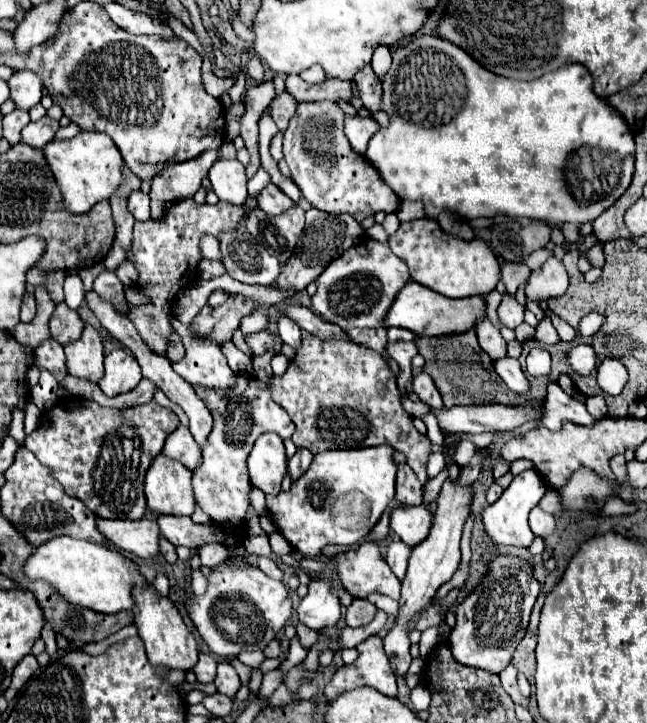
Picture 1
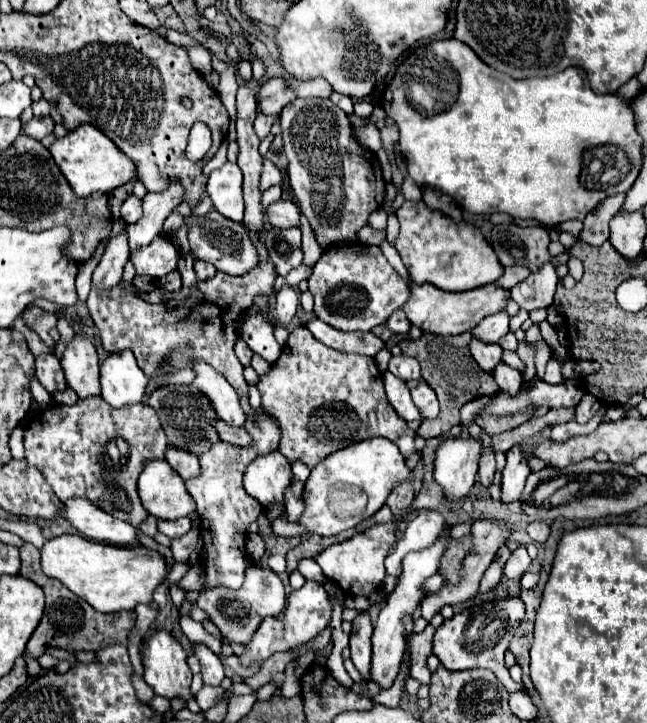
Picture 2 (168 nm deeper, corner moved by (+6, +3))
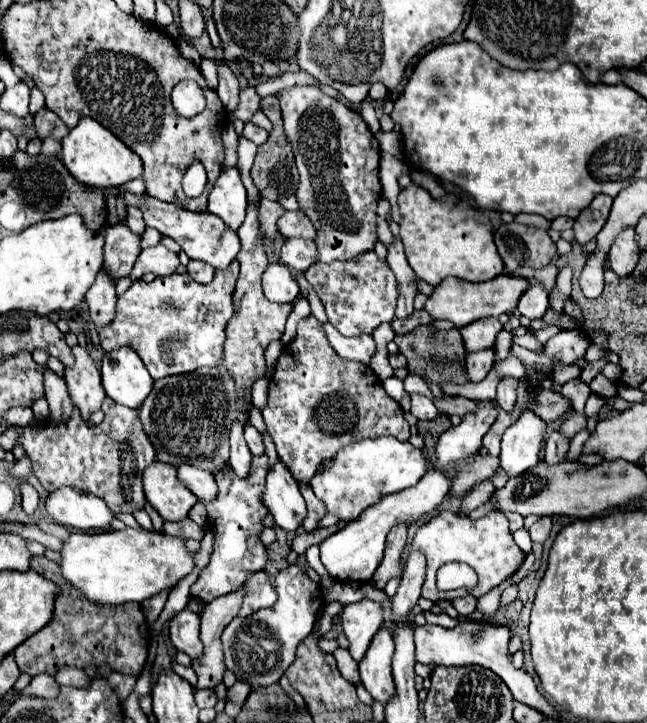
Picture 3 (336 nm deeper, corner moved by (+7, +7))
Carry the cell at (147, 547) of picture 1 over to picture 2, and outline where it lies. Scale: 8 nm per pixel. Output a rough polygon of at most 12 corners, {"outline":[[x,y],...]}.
{"outline":[[67,500],[63,516],[85,538],[133,546],[137,528],[91,500]]}

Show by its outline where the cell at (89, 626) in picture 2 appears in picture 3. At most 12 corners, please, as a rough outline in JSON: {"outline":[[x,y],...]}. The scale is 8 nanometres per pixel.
{"outline":[[56,562],[52,620],[14,650],[32,676],[110,664],[138,676],[150,628],[138,604],[98,608]]}

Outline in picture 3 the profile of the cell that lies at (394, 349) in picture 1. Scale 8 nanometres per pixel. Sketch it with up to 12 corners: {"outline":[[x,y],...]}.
{"outline":[[328,322],[330,346],[346,360],[370,362],[376,342],[370,334],[346,338]]}

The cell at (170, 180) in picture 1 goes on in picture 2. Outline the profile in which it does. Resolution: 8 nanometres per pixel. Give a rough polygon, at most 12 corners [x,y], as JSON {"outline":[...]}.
{"outline":[[183,186],[143,196],[143,218],[127,224],[129,250],[161,234],[163,220],[181,204]]}

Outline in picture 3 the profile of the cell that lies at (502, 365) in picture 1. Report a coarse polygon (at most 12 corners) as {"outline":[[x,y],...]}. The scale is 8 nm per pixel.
{"outline":[[504,376],[498,382],[496,402],[514,410],[518,380]]}

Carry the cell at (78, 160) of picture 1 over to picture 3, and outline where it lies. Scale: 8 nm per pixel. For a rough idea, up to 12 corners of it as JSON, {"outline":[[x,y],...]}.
{"outline":[[92,118],[62,138],[80,184],[118,188],[142,176],[140,156]]}

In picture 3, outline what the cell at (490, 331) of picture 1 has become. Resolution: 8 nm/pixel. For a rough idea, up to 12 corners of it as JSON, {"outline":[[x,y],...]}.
{"outline":[[494,350],[470,352],[466,370],[470,382],[486,378],[494,364]]}

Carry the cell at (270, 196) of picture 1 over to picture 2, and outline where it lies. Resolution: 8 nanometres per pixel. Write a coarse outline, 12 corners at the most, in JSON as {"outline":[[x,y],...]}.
{"outline":[[279,200],[265,210],[273,228],[299,228],[295,202]]}

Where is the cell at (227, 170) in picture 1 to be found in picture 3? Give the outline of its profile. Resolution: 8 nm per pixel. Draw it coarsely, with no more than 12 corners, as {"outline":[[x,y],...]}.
{"outline":[[224,168],[208,194],[208,210],[238,230],[246,188]]}

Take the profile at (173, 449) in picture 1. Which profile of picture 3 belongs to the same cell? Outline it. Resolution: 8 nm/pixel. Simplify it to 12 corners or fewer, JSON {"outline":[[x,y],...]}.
{"outline":[[180,464],[178,480],[202,500],[216,494],[214,476],[194,464]]}

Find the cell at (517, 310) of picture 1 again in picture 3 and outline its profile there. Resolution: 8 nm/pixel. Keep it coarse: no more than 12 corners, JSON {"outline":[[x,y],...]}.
{"outline":[[482,318],[464,326],[466,350],[492,348],[502,324]]}

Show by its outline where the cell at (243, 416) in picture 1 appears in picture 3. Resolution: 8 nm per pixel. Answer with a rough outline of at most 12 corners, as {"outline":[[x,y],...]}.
{"outline":[[268,458],[246,478],[230,464],[214,474],[202,500],[214,550],[190,588],[208,604],[264,570],[258,542],[268,514],[258,496]]}

